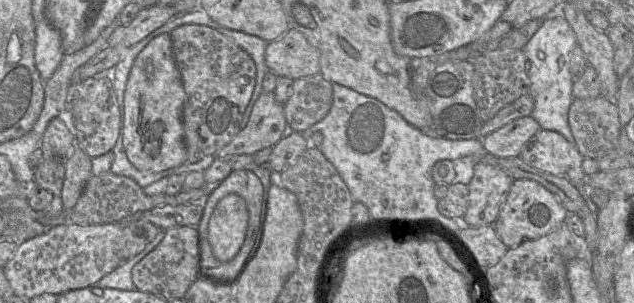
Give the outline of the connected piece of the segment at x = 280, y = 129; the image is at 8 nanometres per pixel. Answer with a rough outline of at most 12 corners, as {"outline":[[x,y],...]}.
{"outline":[[262,92],[247,125],[214,158],[274,146],[287,127],[284,105]]}

